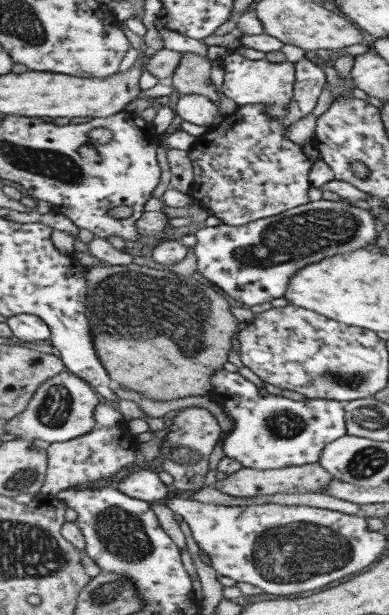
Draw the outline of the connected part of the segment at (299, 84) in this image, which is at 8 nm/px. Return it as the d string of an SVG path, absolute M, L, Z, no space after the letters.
M302 59L295 64L295 67L296 84L294 84L293 99L288 103L286 117L282 119L268 117L268 114L264 112L264 105L240 105L232 114L219 119L211 129L198 136L189 150L195 172L190 197L198 206L207 209L211 216L218 218L221 224L250 225L250 222L274 217L286 210L310 203L310 194L314 192L310 186L310 166L314 164L314 161L304 154L300 144L292 142L286 136L286 129L310 114L318 100L318 95L327 82L322 68L317 66L316 62Z

